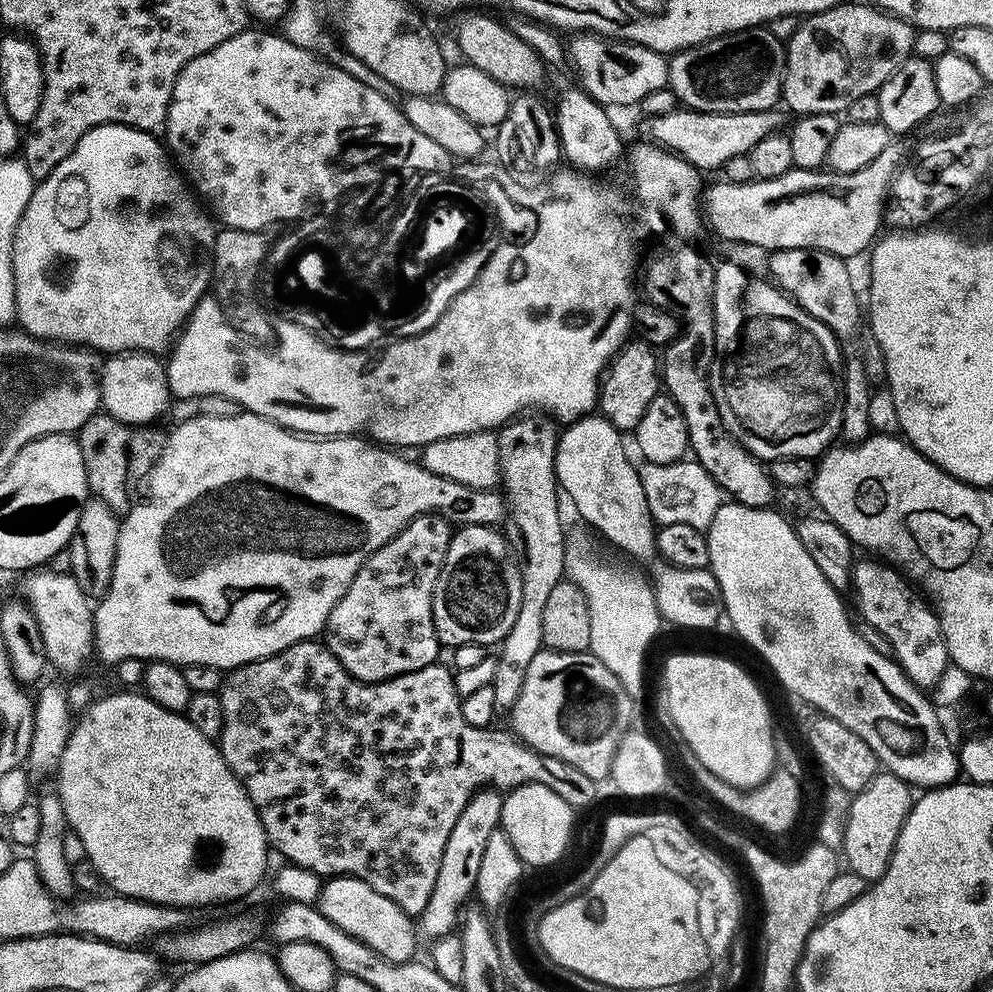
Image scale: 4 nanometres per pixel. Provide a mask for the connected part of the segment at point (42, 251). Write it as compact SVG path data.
M97 124L77 142L74 151L46 179L33 187L32 197L18 222L12 242L16 320L23 331L43 340L75 344L100 354L119 354L133 350L160 354L164 347L165 351L175 341L197 302L205 299L207 292L204 291L207 288L209 291L212 280L212 244L216 241L213 221L201 201L190 191L185 177L170 159L165 145L156 140L159 139L153 133L143 132L140 128L127 128L125 124Z

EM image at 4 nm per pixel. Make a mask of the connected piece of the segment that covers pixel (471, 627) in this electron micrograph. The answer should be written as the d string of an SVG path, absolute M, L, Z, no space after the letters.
M465 524L457 527L448 544L446 558L440 567L438 578L434 582L432 595L432 621L436 627L436 639L441 645L471 644L488 642L488 639L503 642L518 618L518 606L522 602L522 578L518 560L510 555L512 548L506 537L495 527L486 524Z

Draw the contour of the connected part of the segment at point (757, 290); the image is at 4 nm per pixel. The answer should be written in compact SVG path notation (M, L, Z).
M736 264L715 265L713 278L712 302L713 322L716 328L715 360L712 363L711 390L720 414L720 423L724 425L727 435L732 437L757 459L763 462L780 460L784 456L819 457L833 447L834 441L840 436L842 426L842 406L844 405L844 360L840 356L841 341L818 318L814 318L801 304L796 303L791 296L785 294L775 283L767 279L755 280L747 276Z

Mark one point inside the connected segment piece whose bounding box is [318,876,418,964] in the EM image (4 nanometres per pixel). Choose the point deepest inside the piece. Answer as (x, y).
(352, 906)

